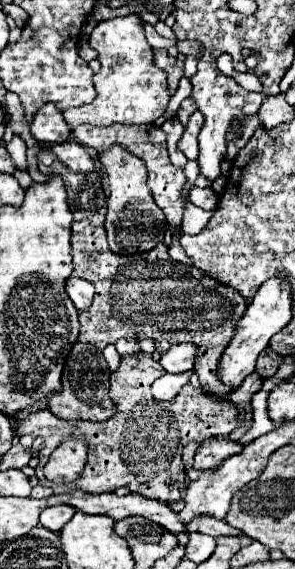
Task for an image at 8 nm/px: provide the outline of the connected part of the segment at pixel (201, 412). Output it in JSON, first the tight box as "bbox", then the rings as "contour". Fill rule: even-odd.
{"bbox":[17,353,239,503],"contour":[[[135,353],[135,355],[127,355],[121,357],[121,365],[117,371],[111,373],[109,381],[109,395],[111,401],[115,403],[115,415],[111,415],[111,419],[103,421],[103,423],[91,423],[91,421],[65,421],[59,419],[55,415],[51,415],[49,409],[31,413],[27,419],[23,419],[17,427],[17,435],[33,435],[37,439],[43,441],[43,449],[39,451],[39,465],[35,469],[39,483],[41,485],[49,485],[55,493],[71,493],[77,489],[83,489],[85,493],[105,493],[105,491],[115,491],[119,487],[127,487],[131,489],[131,493],[139,493],[143,497],[149,499],[159,499],[165,503],[177,501],[181,499],[181,485],[185,483],[185,465],[181,459],[181,451],[187,443],[191,441],[203,441],[209,435],[229,435],[237,425],[239,425],[239,409],[235,403],[225,401],[225,399],[217,399],[213,395],[205,395],[201,391],[195,391],[195,387],[191,387],[189,383],[179,391],[179,395],[173,401],[161,403],[151,395],[151,383],[163,375],[163,367],[147,353]],[[59,435],[85,435],[87,443],[89,443],[89,459],[85,465],[85,471],[81,473],[81,477],[75,483],[67,483],[67,485],[55,485],[49,479],[45,479],[43,475],[43,465],[47,463],[51,451],[59,445]]]}

